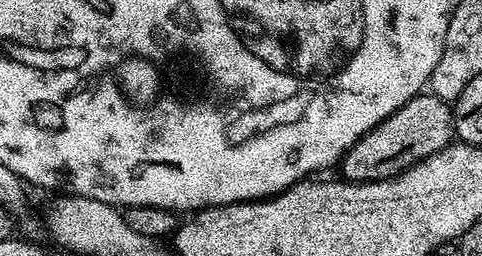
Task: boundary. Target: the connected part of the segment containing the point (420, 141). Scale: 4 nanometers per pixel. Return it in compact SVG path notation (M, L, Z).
M422 94L411 98L395 114L388 116L379 126L375 126L366 136L359 138L355 146L339 165L340 175L350 182L366 180L390 180L412 164L443 150L454 143L453 109L450 101L440 100L432 94Z

